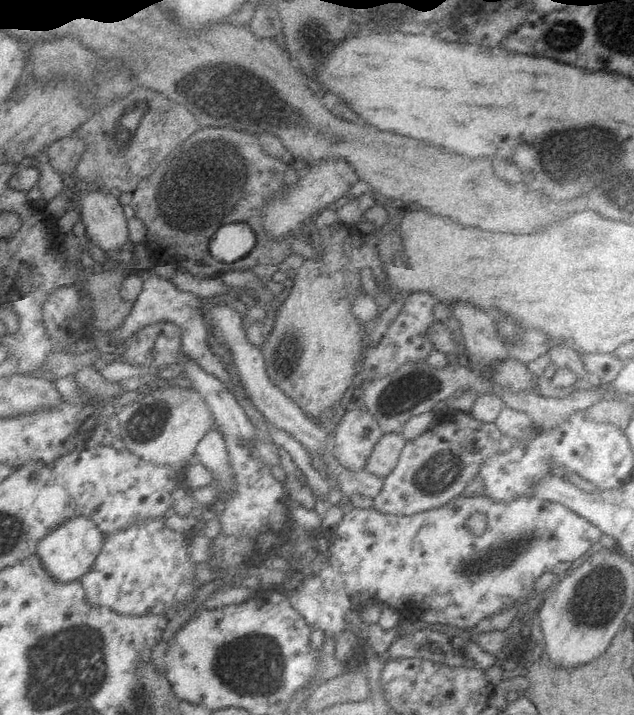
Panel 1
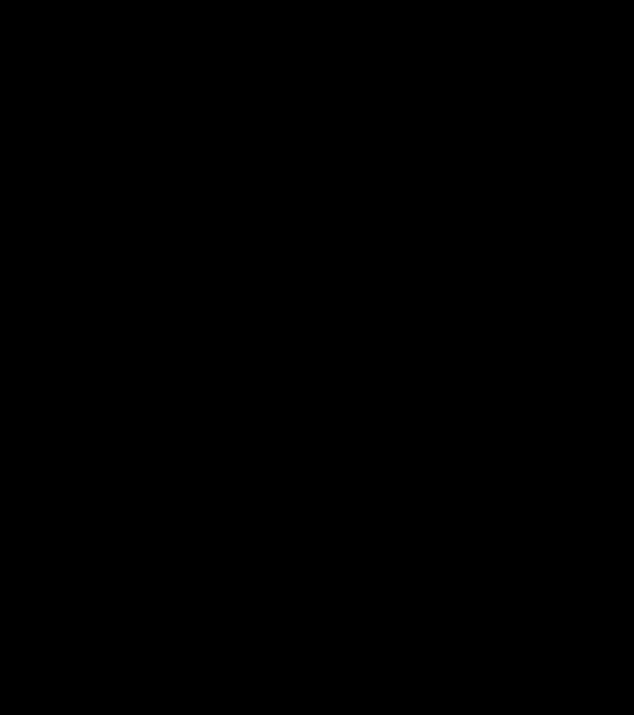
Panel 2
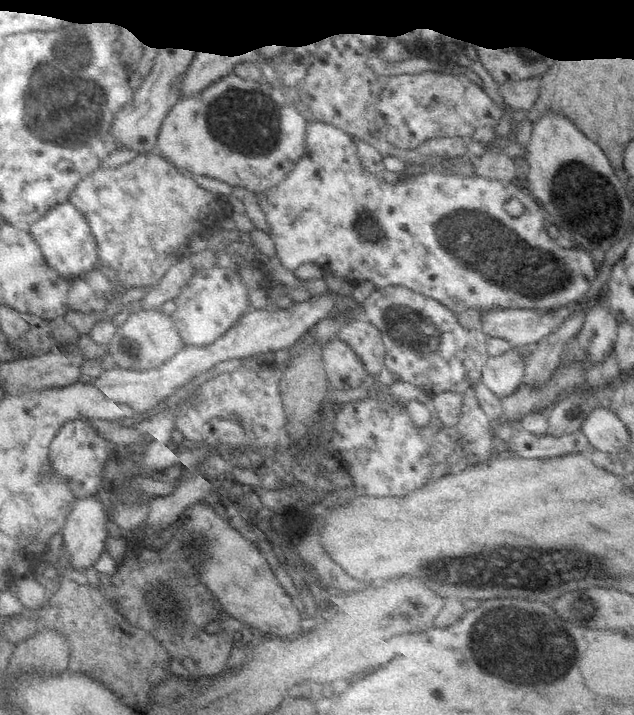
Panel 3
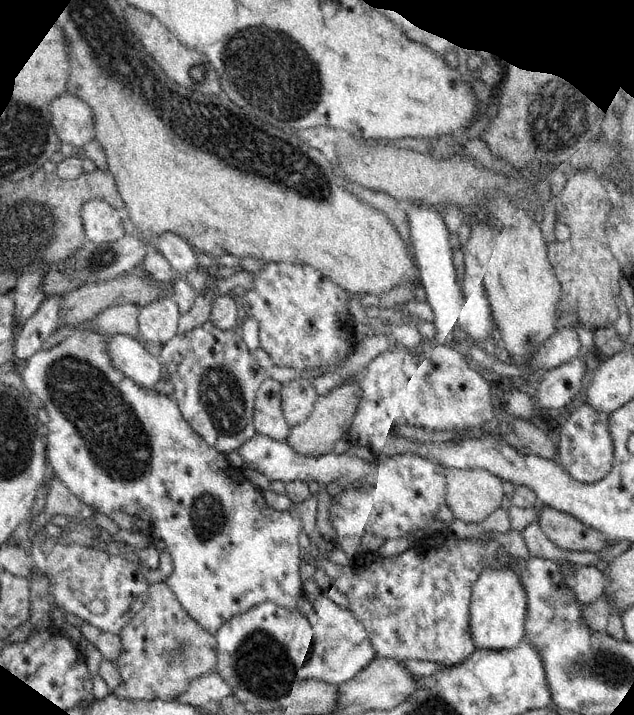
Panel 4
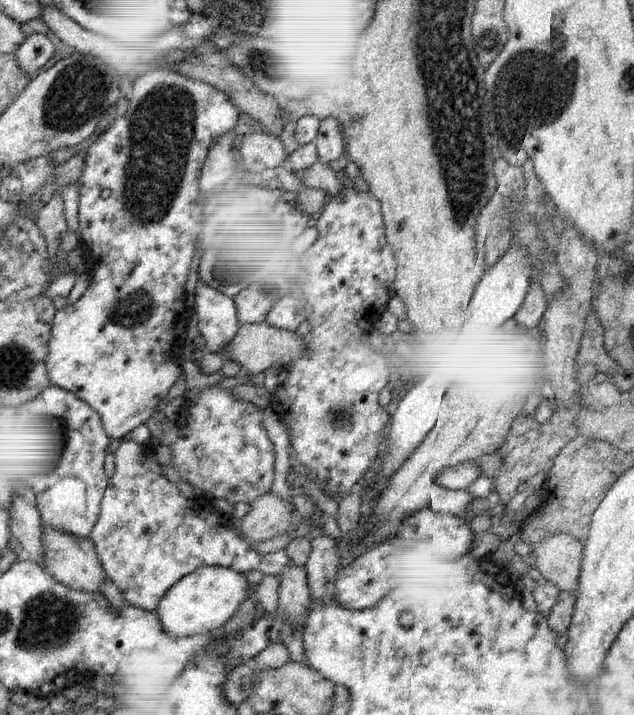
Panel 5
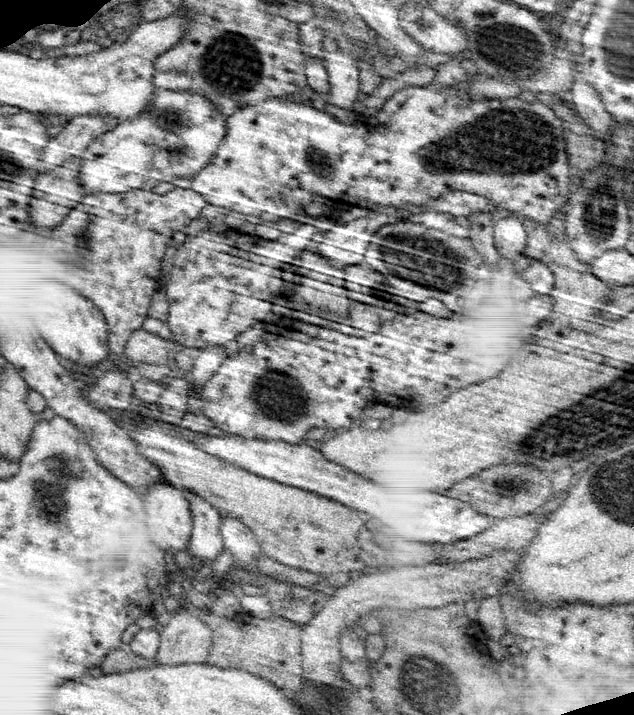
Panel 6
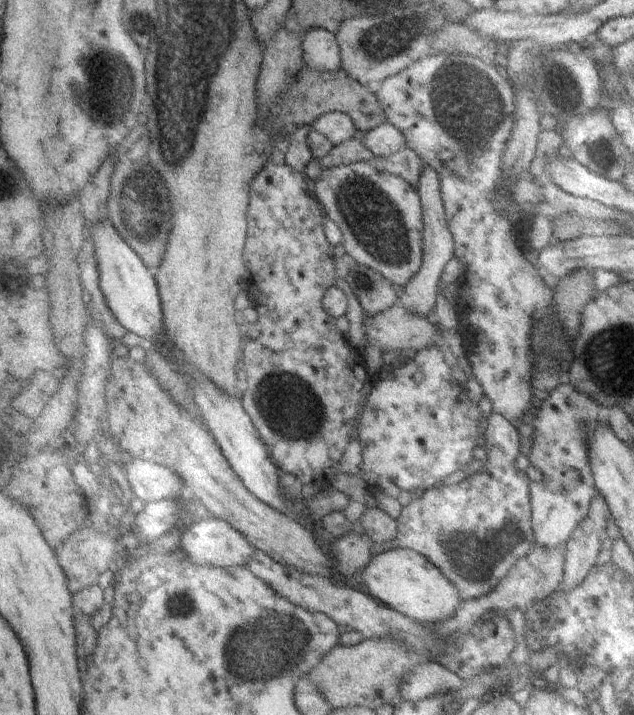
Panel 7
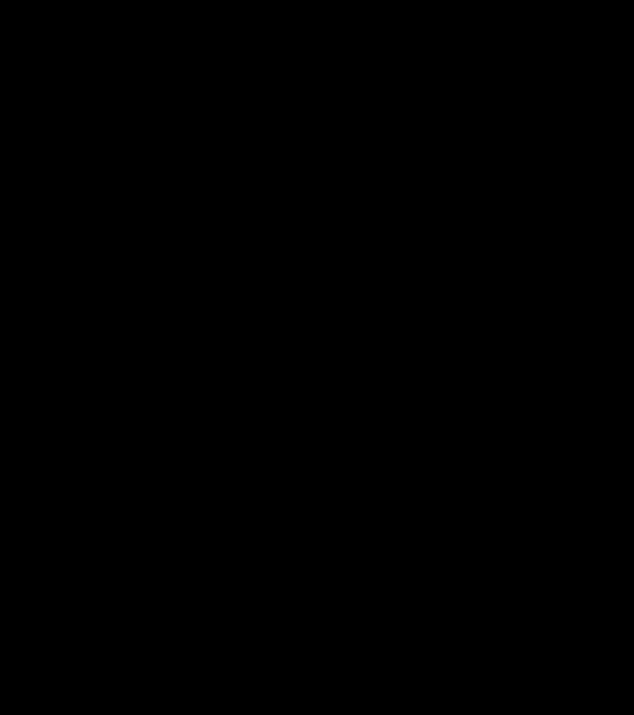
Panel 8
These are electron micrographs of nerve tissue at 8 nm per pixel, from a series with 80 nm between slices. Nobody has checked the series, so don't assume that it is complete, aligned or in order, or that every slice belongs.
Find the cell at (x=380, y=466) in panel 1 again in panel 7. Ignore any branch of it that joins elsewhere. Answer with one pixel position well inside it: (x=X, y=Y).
(x=374, y=293)

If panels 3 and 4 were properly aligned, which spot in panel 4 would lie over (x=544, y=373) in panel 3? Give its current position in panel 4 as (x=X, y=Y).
(x=123, y=300)

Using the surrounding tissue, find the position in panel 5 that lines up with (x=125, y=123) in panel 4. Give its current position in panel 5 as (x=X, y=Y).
(x=406, y=12)

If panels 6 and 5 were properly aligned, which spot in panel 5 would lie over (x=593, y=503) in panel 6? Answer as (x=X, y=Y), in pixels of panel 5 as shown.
(x=537, y=121)

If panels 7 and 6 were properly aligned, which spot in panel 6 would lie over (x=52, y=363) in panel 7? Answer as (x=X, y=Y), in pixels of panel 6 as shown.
(x=386, y=612)

